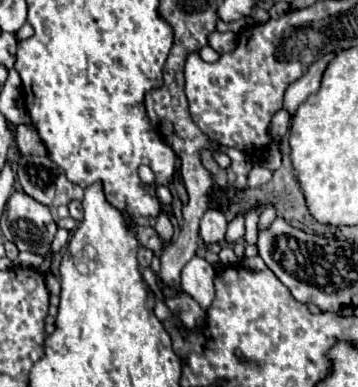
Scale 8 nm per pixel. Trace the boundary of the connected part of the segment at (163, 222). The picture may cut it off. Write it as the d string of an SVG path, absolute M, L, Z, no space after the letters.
M160 212L154 228L156 228L158 236L162 236L162 240L166 240L166 242L172 240L172 222L170 222L170 218L168 218L166 212Z

